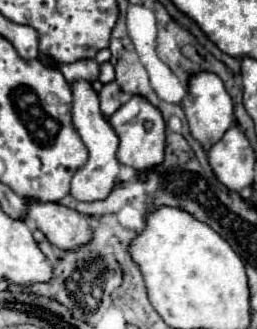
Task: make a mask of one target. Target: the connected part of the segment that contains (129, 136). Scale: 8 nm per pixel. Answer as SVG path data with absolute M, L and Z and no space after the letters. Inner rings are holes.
M131 96L131 100L127 100L111 118L111 128L115 130L115 134L119 136L119 150L117 150L117 160L121 164L127 164L131 168L135 168L137 174L143 174L145 170L157 166L163 162L163 150L165 150L165 120L161 116L161 112L149 104L145 98L141 96ZM145 122L151 122L151 126L147 128Z

